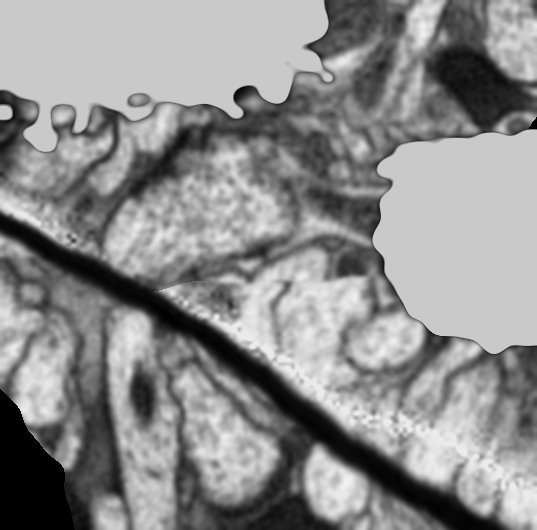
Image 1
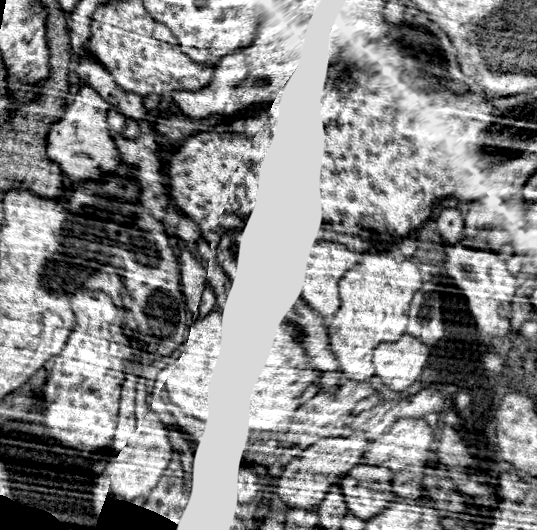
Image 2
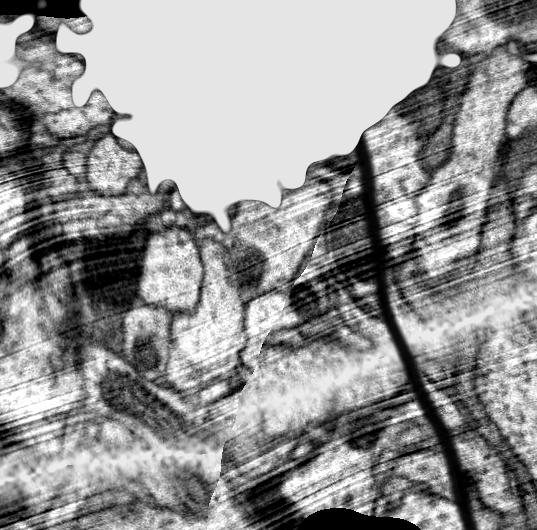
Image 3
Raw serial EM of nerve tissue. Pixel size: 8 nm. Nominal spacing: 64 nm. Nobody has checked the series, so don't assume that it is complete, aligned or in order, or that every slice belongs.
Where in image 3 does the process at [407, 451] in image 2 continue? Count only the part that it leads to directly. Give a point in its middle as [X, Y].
[111, 164]

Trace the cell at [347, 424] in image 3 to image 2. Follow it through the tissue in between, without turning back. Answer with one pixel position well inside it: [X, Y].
[266, 70]

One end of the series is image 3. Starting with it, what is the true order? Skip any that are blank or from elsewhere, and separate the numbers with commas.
3, 1, 2

